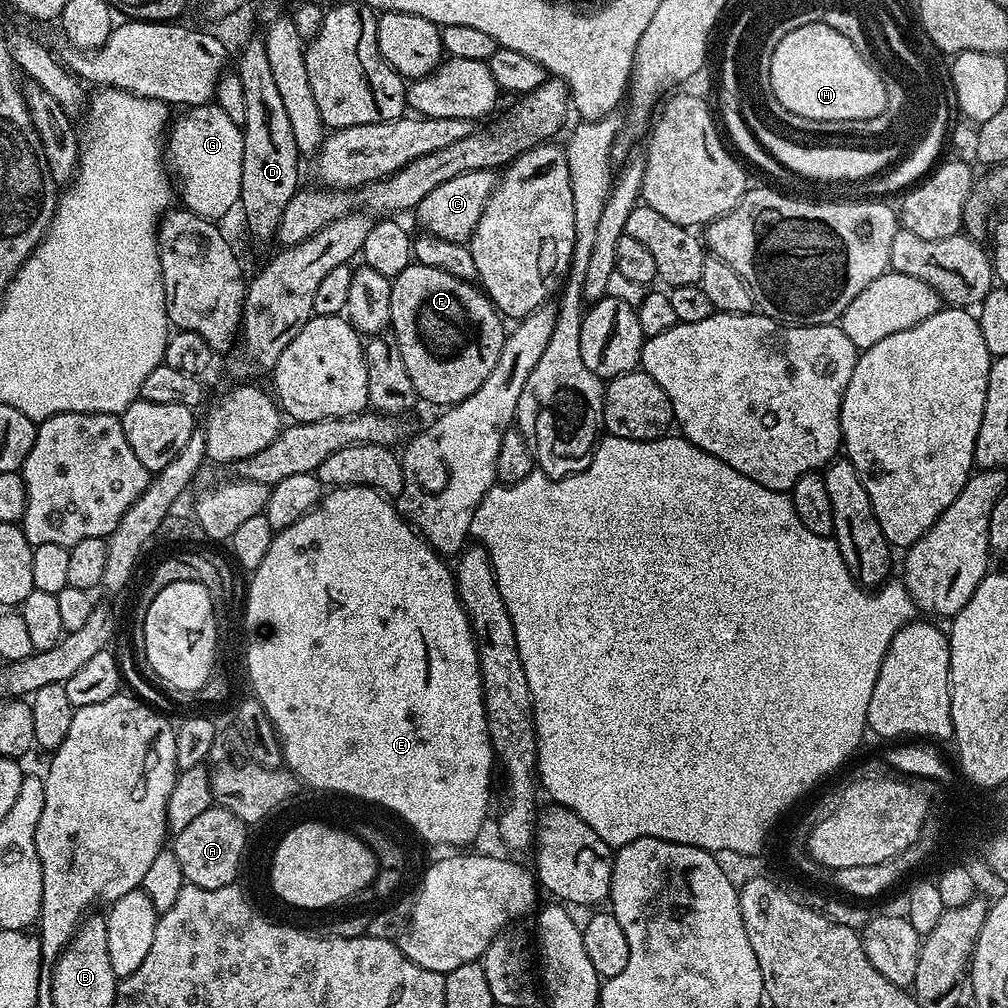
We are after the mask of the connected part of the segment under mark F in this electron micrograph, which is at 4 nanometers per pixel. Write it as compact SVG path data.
M413 262L402 274L391 277L391 282L390 332L402 354L402 362L406 362L406 374L410 374L410 382L414 382L417 397L439 406L461 404L486 382L490 370L494 370L494 362L498 362L498 354L502 354L505 321L491 298L473 281L454 278L454 274L446 274L446 270Z

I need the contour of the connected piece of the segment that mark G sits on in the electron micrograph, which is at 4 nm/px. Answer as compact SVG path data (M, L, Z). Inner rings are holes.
M215 102L200 104L197 108L189 108L181 113L176 121L171 121L166 132L166 164L171 175L178 181L179 191L180 188L184 191L183 203L188 211L203 216L206 220L215 221L216 216L226 215L240 203L244 134L241 125L236 124L234 118L227 116L226 110L222 110Z

